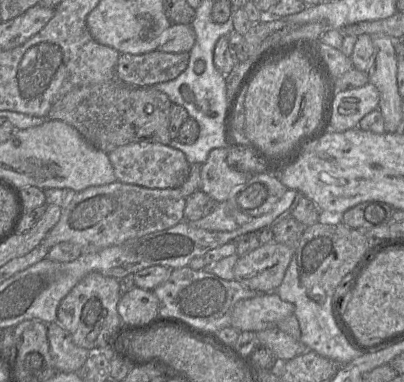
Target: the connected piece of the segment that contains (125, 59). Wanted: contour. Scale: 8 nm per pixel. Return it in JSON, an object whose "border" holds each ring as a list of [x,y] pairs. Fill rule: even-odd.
{"border":[[[158,49],[144,54],[120,54],[116,80],[133,87],[151,86],[175,79],[187,67],[188,52],[168,53]]]}

